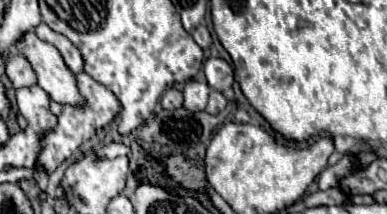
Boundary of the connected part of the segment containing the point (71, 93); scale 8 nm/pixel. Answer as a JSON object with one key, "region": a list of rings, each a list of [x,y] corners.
{"region":[[[29,32],[17,44],[17,50],[27,56],[37,74],[37,84],[51,96],[51,100],[69,106],[83,106],[83,96],[79,94],[75,74],[67,70],[67,64],[55,46]]]}

